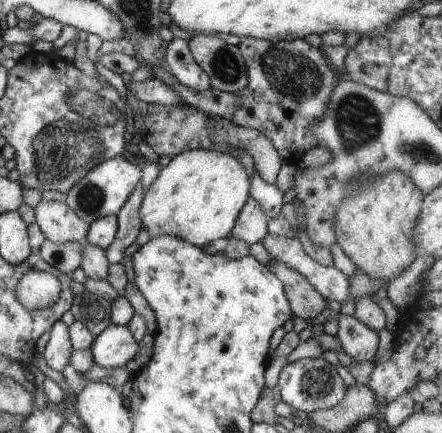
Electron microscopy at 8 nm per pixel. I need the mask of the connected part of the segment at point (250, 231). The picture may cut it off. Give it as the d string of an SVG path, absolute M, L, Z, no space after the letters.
M250 198L240 210L237 222L234 224L230 236L226 239L232 240L234 238L234 240L240 240L247 246L251 246L261 242L262 238L269 234L267 230L269 222L262 206L254 198Z

